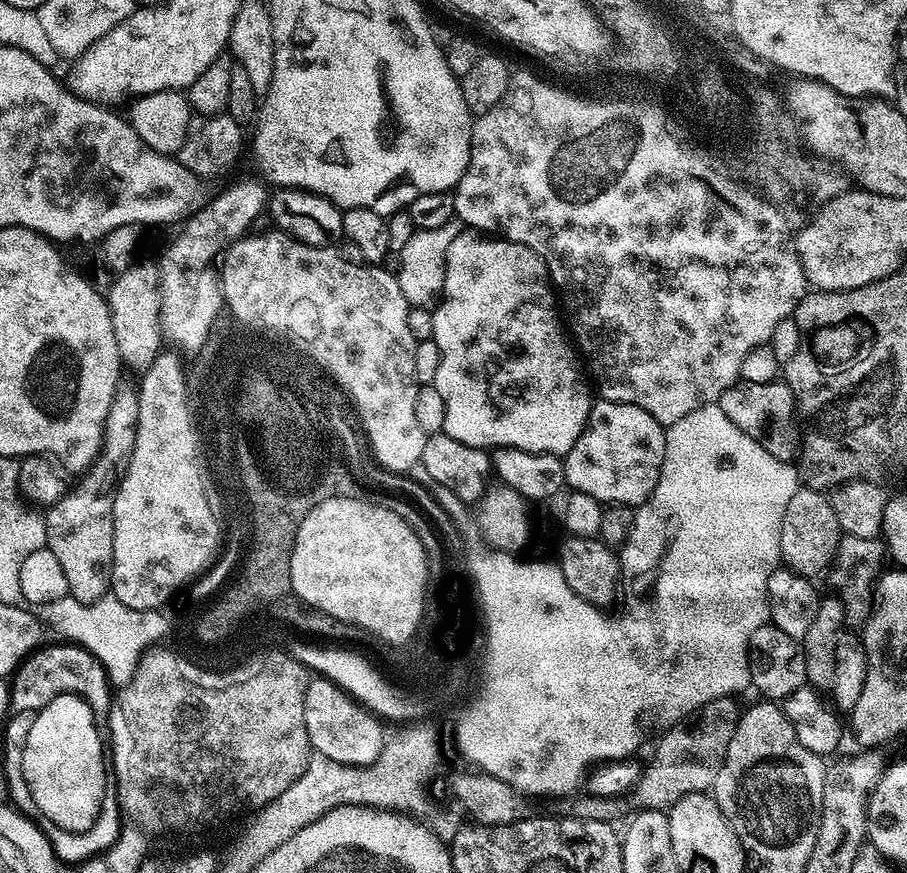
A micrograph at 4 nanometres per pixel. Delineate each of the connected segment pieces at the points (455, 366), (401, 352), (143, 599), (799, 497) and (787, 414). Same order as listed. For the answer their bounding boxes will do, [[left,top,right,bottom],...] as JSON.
[[432,230,594,456],[218,234,426,474],[110,351,222,610],[780,486,841,578],[718,380,802,462]]

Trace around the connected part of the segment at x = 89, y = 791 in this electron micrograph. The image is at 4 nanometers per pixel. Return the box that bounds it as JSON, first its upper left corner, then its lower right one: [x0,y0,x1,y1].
[22,696,106,832]

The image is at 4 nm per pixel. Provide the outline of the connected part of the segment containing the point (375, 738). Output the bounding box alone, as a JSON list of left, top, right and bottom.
[306,678,385,768]

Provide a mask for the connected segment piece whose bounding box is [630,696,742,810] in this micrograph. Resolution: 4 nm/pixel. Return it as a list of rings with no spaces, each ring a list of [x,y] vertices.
[[[730,696],[714,698],[663,729],[664,737],[657,742],[652,761],[643,765],[640,780],[630,793],[630,800],[637,804],[637,809],[667,810],[683,796],[711,789],[726,758],[726,750],[730,750],[730,738],[734,738],[734,730],[738,730],[742,708],[736,702]]]

